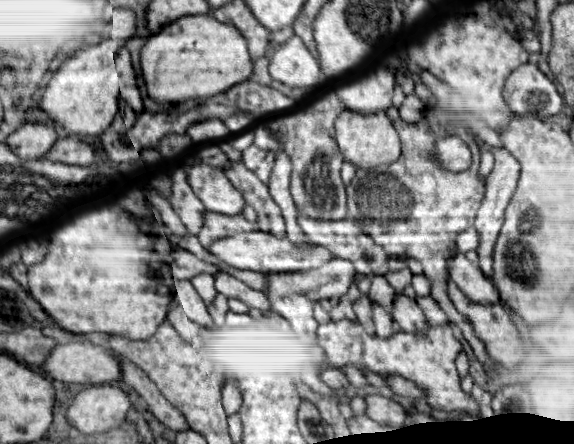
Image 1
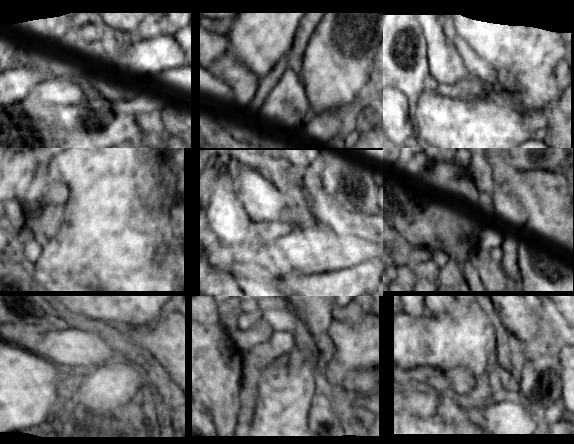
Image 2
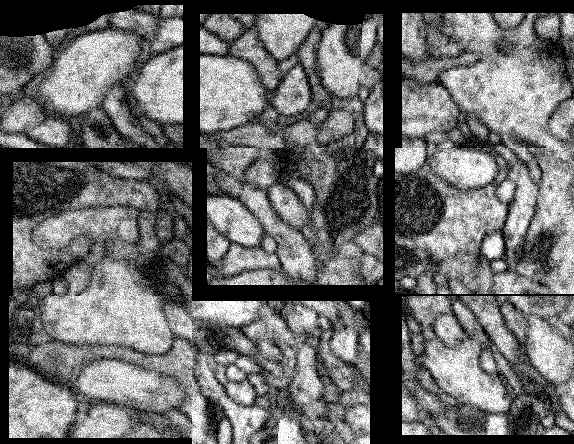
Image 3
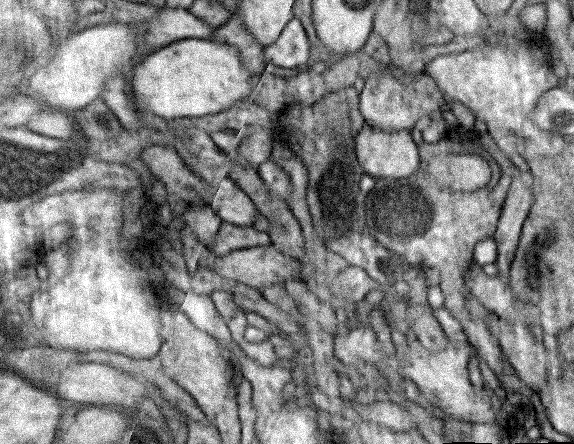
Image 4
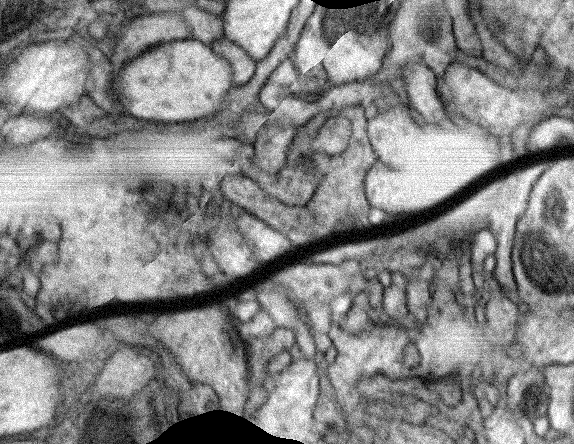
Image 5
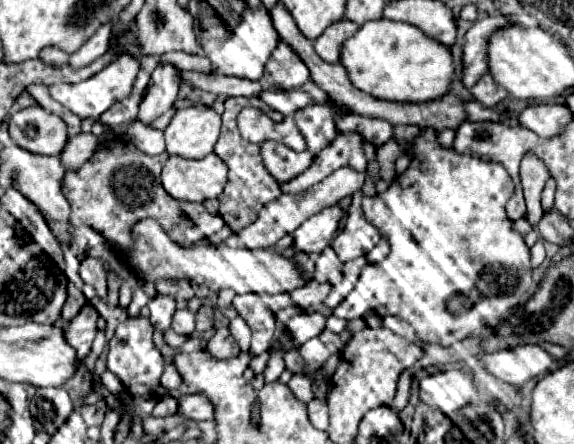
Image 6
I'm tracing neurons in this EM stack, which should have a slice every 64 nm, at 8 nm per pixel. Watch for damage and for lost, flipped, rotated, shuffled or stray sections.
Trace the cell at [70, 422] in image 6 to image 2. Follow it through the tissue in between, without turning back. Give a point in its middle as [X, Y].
[510, 422]

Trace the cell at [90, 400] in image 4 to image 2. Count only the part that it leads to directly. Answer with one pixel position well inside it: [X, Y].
[71, 345]

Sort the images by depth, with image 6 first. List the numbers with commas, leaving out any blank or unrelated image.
6, 5, 2, 1, 4, 3

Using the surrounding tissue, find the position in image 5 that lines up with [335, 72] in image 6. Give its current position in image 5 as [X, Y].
[232, 95]

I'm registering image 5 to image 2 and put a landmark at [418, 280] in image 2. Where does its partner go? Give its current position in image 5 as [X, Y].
[411, 288]

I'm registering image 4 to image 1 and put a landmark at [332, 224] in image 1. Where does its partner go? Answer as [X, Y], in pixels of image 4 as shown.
[347, 233]

